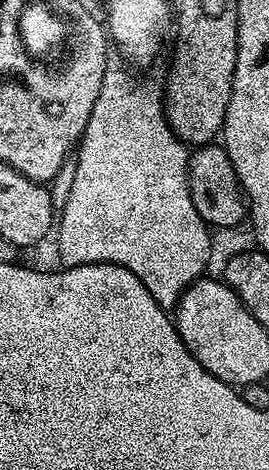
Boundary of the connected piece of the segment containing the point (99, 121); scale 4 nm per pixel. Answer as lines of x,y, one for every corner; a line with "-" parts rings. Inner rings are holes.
106,69
103,76
103,84
99,88
99,96
95,100
95,106
91,108
91,116
84,134
81,135
79,149
75,154
77,167
75,168
75,184
71,184
71,196
67,196
67,204
59,212
59,221
55,226
55,238
57,234
57,250
61,253
62,263
65,266
86,266
96,262
110,262
116,266
127,268
139,276
139,280
155,296
155,300
166,312
172,311
177,302
183,296
183,292
188,288
191,282
197,281
206,273
205,269
211,266
211,260
208,258
189,258
197,246
205,246
205,235
209,233
205,222
196,211
195,204
192,203
191,192
189,191
188,166
190,158
190,147
181,139
173,135
173,130
168,122
161,126
165,119
163,113
163,94
160,89
153,86
140,86
137,82
132,82
121,70

